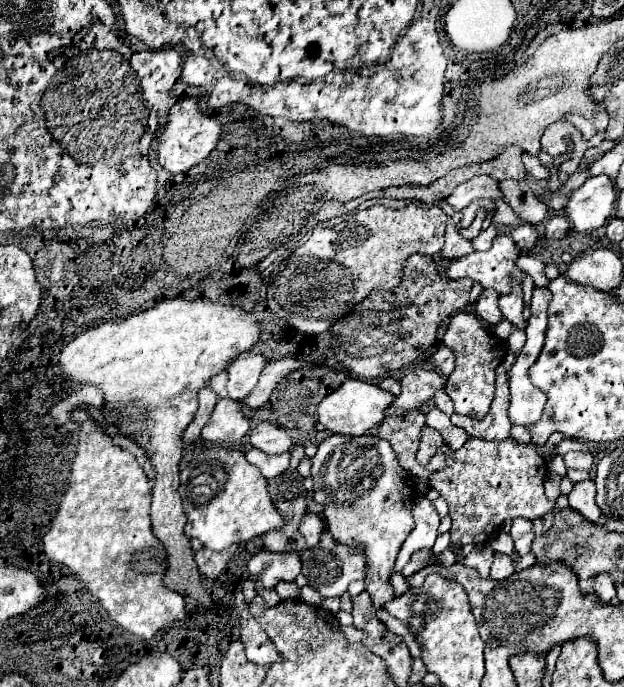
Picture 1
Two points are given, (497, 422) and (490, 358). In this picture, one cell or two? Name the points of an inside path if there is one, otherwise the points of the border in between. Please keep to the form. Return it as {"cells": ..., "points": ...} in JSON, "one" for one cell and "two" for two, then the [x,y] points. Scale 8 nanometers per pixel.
{"cells":"two","points":[[455,412],[458,415],[468,416],[469,418],[484,419],[490,411],[494,398],[496,369],[504,360],[507,352],[509,352]]}

